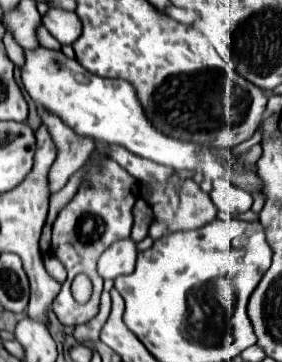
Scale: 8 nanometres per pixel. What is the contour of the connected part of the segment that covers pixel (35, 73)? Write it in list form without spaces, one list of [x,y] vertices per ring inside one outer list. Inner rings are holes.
[[[37,46],[35,50],[23,50],[23,54],[25,54],[25,64],[21,68],[21,80],[33,102],[39,108],[45,108],[47,112],[53,112],[53,116],[65,120],[65,124],[69,124],[69,128],[73,128],[73,132],[77,132],[79,136],[93,136],[93,140],[97,142],[119,144],[141,158],[149,158],[153,162],[171,166],[175,170],[201,172],[207,180],[229,178],[235,186],[247,192],[263,190],[261,178],[253,170],[229,168],[225,162],[207,154],[203,146],[193,142],[173,140],[155,130],[151,122],[145,118],[139,100],[135,96],[135,90],[129,82],[125,80],[111,82],[109,78],[95,76],[87,72],[77,60],[67,58],[61,50],[49,50]]]

